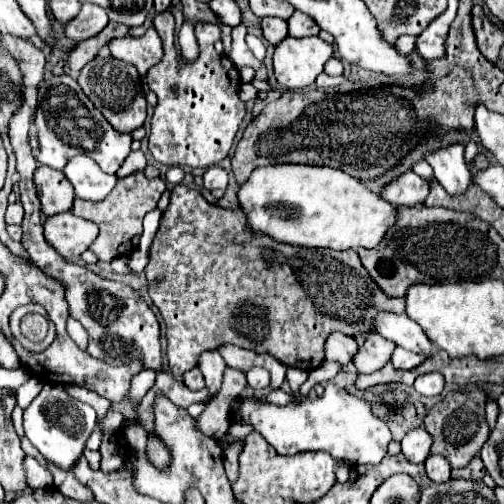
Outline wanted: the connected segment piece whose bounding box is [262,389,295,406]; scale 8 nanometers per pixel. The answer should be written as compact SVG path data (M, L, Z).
M281 389L272 391L265 399L262 400L263 402L272 403L278 406L285 406L290 402L295 401L295 397L291 394L288 395Z

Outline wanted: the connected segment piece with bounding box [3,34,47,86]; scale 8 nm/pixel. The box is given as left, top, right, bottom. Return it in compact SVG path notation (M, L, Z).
M5 36L5 46L11 52L11 56L17 60L21 72L23 72L23 84L25 86L39 86L43 82L43 72L45 72L45 64L47 58L43 54L43 50L35 48L31 42L23 42L21 38Z

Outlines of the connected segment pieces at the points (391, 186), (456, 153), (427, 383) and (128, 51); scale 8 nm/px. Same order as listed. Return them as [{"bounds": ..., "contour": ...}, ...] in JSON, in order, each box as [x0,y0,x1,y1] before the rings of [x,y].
[{"bounds":[381,170,427,206],"contour":[[[407,170],[397,180],[385,184],[381,196],[395,206],[423,204],[423,200],[427,198],[427,182],[421,176],[417,176],[413,170]]]},{"bounds":[425,144,471,194],"contour":[[[451,144],[425,154],[435,178],[449,194],[463,194],[471,184],[471,172],[463,160],[463,150],[463,144]]]},{"bounds":[415,372,445,396],"contour":[[[431,372],[431,374],[421,374],[415,380],[415,390],[423,396],[437,396],[441,394],[445,386],[445,378],[439,372]]]},{"bounds":[107,28,163,76],"contour":[[[149,28],[139,38],[123,36],[123,38],[111,40],[107,46],[115,58],[133,64],[141,76],[145,76],[147,70],[153,68],[163,58],[161,38],[155,28]]]}]

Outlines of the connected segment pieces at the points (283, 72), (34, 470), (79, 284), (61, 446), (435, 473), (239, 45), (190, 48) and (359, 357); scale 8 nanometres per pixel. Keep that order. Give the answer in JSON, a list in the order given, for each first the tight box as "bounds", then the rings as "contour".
[{"bounds":[273,36,333,90],"contour":[[[287,36],[281,44],[277,44],[273,54],[275,78],[281,86],[289,90],[303,90],[315,82],[315,78],[323,72],[325,62],[333,56],[333,46],[313,38],[293,38]]]},{"bounds":[25,456,53,490],"contour":[[[25,456],[25,474],[27,474],[27,486],[31,490],[37,490],[37,488],[45,488],[45,486],[51,486],[53,484],[53,478],[51,478],[51,472],[47,468],[43,468],[35,458],[31,456]]]},{"bounds":[9,102,209,408],"contour":[[[21,102],[17,112],[9,120],[9,138],[15,148],[17,156],[17,172],[21,176],[19,180],[19,190],[21,190],[21,204],[25,208],[25,218],[23,218],[23,248],[31,254],[33,264],[41,268],[49,278],[57,280],[65,288],[65,300],[69,304],[69,316],[79,320],[85,330],[89,332],[89,348],[87,352],[107,364],[119,366],[119,364],[129,364],[133,358],[141,358],[147,368],[157,370],[157,384],[161,386],[161,394],[167,396],[173,404],[187,408],[189,404],[195,402],[207,402],[209,400],[209,390],[203,388],[199,392],[189,390],[183,382],[179,382],[173,374],[163,374],[161,372],[161,346],[159,346],[159,322],[153,314],[153,310],[145,304],[145,300],[127,284],[105,280],[97,276],[95,272],[87,270],[85,266],[77,266],[63,256],[59,256],[51,244],[43,238],[43,224],[41,224],[41,204],[33,186],[33,172],[37,168],[37,160],[31,154],[29,146],[29,124],[33,120],[33,110]]]},{"bounds":[23,382,97,470],"contour":[[[45,382],[39,396],[25,408],[23,422],[25,436],[51,464],[55,464],[61,470],[73,470],[77,460],[83,456],[91,432],[97,426],[97,414],[89,404],[73,400],[61,384]]]},{"bounds":[425,456,451,482],"contour":[[[429,456],[425,460],[425,468],[427,468],[427,476],[433,482],[445,482],[451,478],[451,466],[443,456]]]},{"bounds":[229,24,263,70],"contour":[[[239,24],[239,26],[233,28],[233,44],[231,44],[231,54],[229,54],[229,58],[231,58],[239,68],[251,66],[251,68],[259,70],[259,68],[263,66],[263,62],[257,60],[257,58],[251,54],[251,50],[247,48],[247,44],[245,44],[245,34],[247,34],[247,30],[245,30],[243,24]]]},{"bounds":[179,20,197,60],"contour":[[[185,20],[179,30],[179,46],[181,46],[183,58],[187,58],[187,60],[197,58],[197,40],[193,34],[193,22],[189,22],[189,20]]]},{"bounds":[353,332,395,374],"contour":[[[371,332],[367,336],[367,340],[363,342],[363,346],[359,348],[359,352],[353,356],[353,364],[355,364],[359,374],[377,372],[383,368],[385,362],[389,362],[393,350],[395,350],[393,342]]]}]

